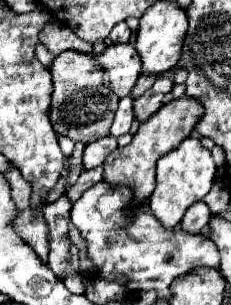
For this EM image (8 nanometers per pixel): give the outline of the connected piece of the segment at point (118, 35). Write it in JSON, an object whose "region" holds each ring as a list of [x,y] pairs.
{"region":[[[120,22],[120,24],[116,24],[114,28],[112,28],[112,32],[110,32],[110,36],[108,36],[112,42],[116,42],[116,44],[126,44],[128,40],[130,40],[130,28],[126,26],[126,22]]]}

